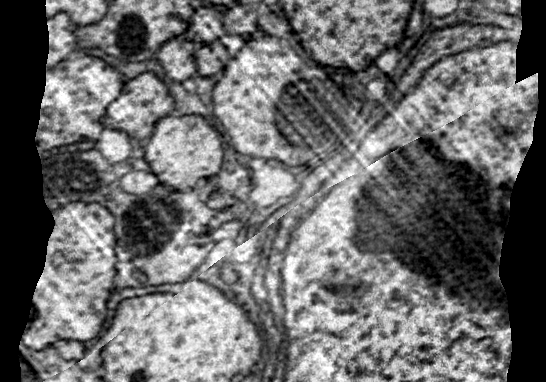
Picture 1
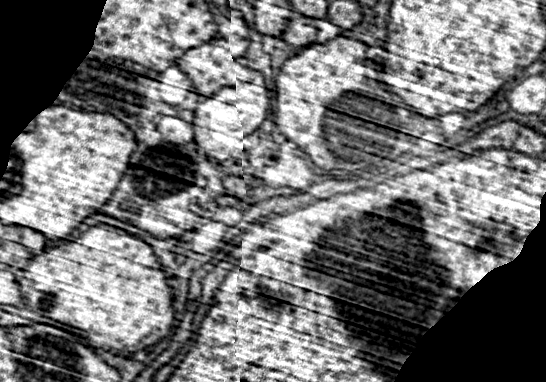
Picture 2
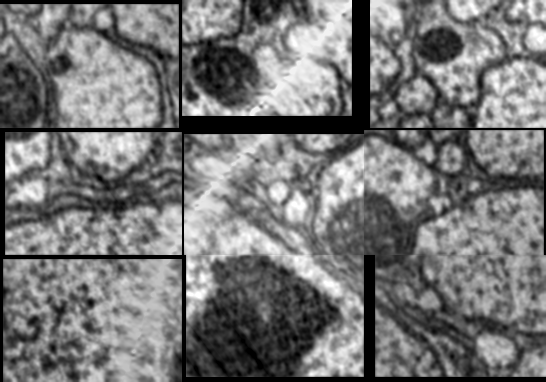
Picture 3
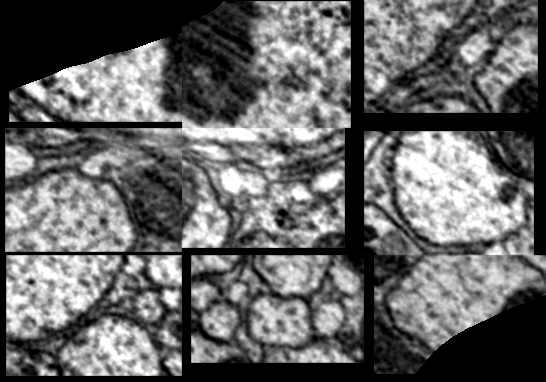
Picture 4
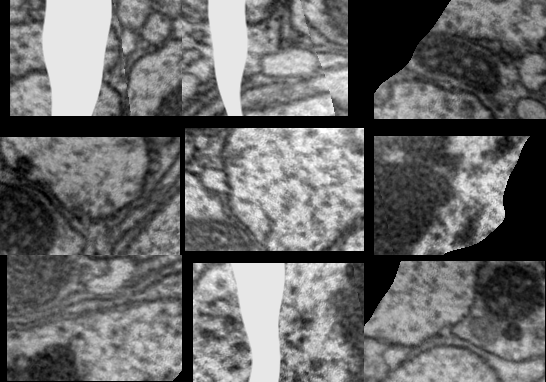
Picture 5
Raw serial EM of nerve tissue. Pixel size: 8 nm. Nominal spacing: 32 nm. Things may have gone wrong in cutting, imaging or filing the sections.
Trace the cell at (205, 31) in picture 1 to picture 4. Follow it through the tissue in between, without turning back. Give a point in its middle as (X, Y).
(173, 331)

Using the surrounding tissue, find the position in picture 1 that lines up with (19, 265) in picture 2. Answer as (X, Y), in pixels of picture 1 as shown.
(96, 364)

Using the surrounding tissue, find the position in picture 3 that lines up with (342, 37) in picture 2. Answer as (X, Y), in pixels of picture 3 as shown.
(430, 168)

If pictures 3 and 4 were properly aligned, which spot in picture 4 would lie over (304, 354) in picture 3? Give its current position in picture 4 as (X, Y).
(165, 53)

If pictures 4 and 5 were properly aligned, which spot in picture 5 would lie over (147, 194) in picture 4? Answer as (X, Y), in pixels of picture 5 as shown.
(53, 259)

